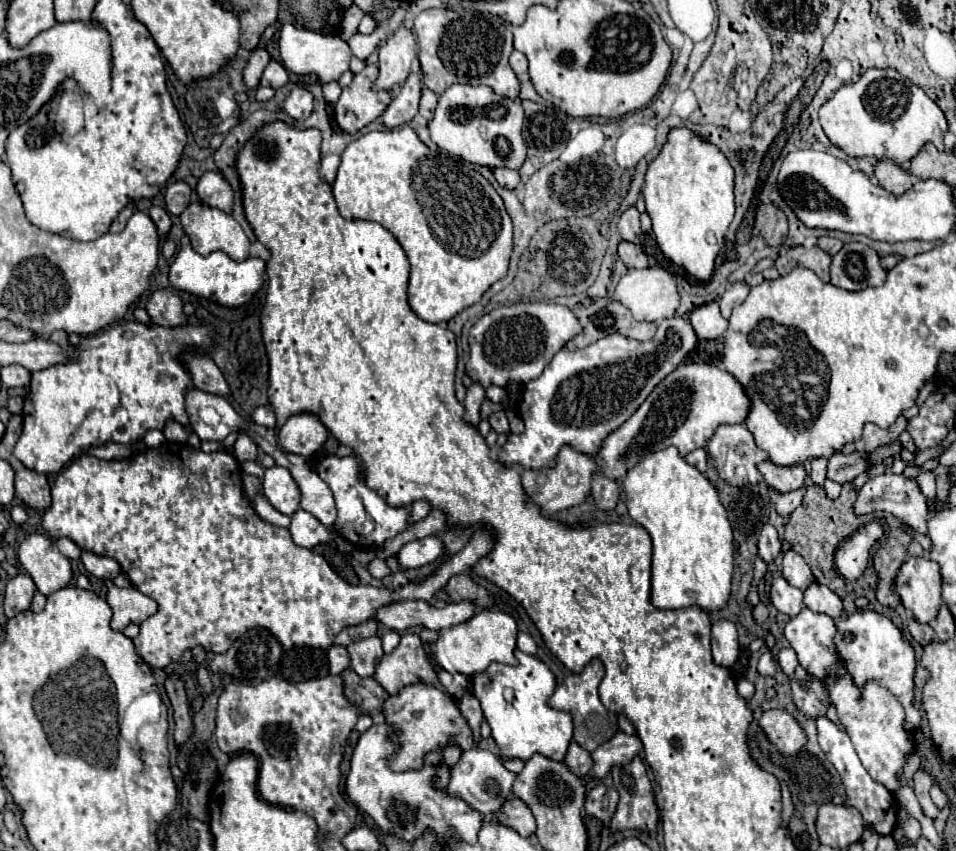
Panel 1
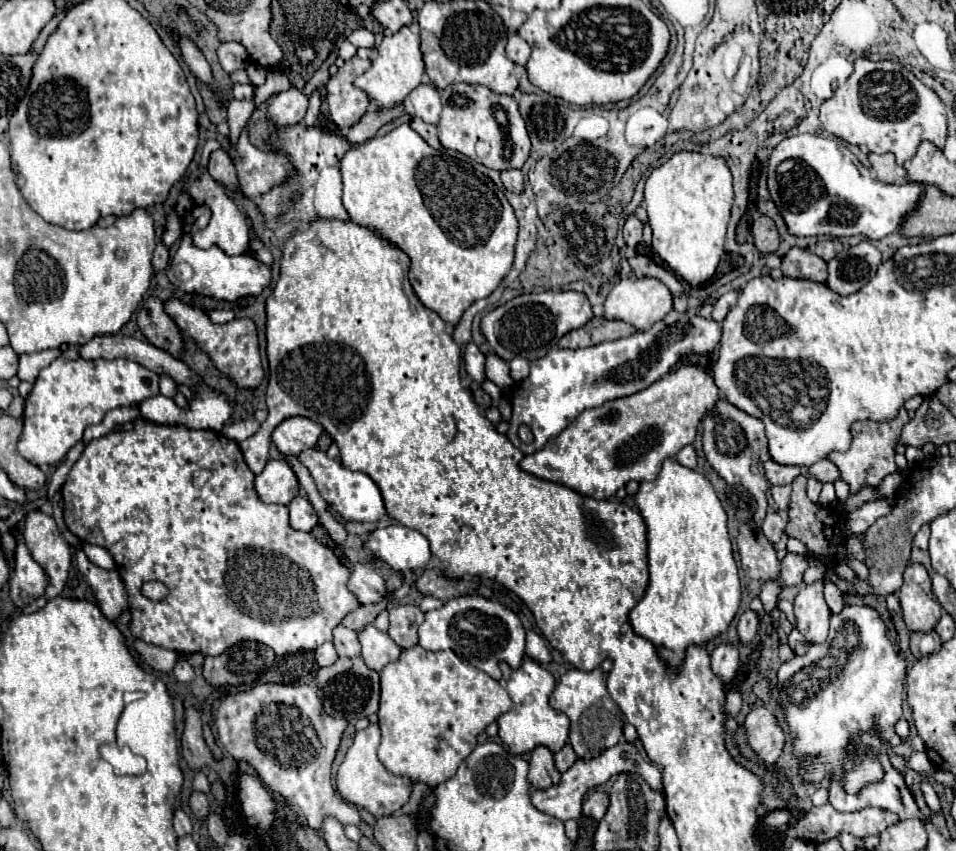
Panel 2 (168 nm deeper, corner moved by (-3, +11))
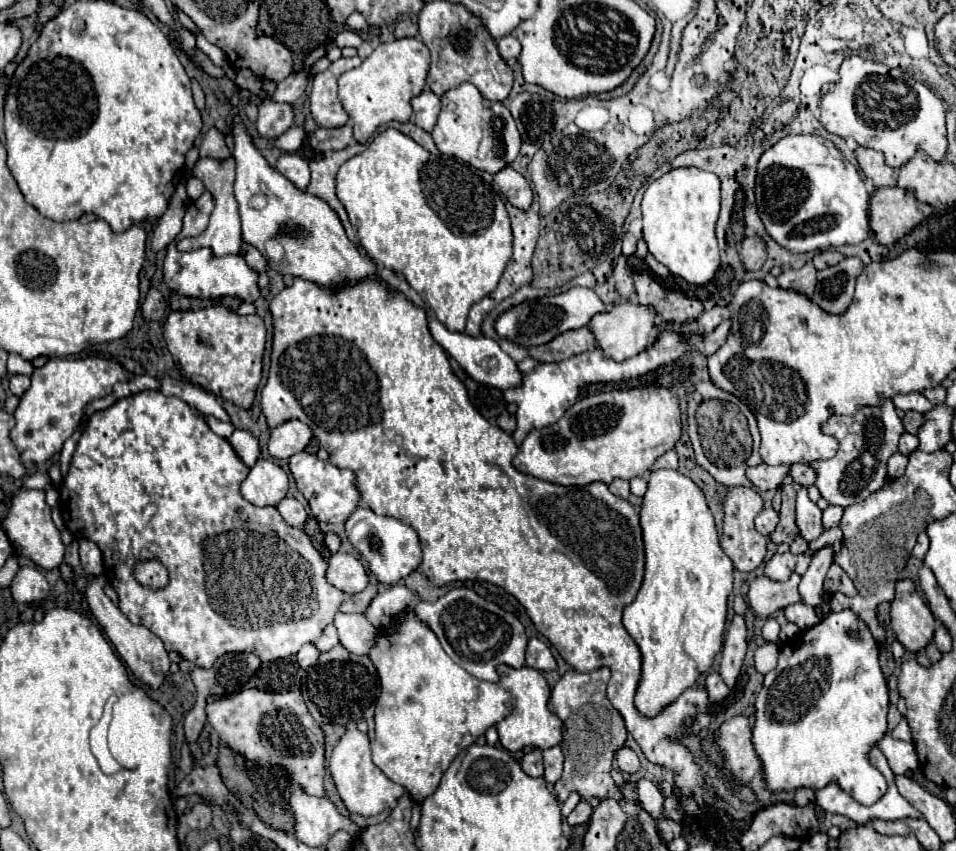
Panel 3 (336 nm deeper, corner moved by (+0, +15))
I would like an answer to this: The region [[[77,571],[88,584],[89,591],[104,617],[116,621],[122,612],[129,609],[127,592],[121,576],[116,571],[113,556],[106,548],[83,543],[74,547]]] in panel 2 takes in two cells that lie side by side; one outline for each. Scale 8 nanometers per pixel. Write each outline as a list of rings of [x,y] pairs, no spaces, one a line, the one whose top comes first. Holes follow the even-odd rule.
[[[83,543],[81,547],[92,564],[95,564],[103,570],[114,570],[116,568],[113,556],[110,555],[110,552],[108,552],[106,548],[87,543]]]
[[[81,545],[74,547],[74,550],[77,571],[88,584],[89,591],[94,595],[100,611],[110,621],[116,621],[122,612],[129,609],[127,592],[121,576],[116,569],[103,570],[92,564]]]

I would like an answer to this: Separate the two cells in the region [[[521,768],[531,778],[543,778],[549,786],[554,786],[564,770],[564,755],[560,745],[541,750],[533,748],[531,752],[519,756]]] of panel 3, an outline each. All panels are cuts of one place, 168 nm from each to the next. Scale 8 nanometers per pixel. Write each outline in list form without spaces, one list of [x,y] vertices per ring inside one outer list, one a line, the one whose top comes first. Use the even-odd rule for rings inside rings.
[[[560,745],[553,746],[542,750],[544,776],[542,777],[548,782],[549,786],[554,786],[559,778],[561,778],[564,770],[564,755]]]
[[[533,748],[531,752],[519,756],[521,768],[531,778],[542,778],[544,776],[543,754],[539,748]]]

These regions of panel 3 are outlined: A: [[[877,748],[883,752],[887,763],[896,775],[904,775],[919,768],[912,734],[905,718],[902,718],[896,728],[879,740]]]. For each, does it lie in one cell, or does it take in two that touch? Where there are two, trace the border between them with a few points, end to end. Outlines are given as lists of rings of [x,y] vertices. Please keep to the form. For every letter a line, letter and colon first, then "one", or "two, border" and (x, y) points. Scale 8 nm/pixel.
A: two, border (889, 732), (894, 738), (911, 741)

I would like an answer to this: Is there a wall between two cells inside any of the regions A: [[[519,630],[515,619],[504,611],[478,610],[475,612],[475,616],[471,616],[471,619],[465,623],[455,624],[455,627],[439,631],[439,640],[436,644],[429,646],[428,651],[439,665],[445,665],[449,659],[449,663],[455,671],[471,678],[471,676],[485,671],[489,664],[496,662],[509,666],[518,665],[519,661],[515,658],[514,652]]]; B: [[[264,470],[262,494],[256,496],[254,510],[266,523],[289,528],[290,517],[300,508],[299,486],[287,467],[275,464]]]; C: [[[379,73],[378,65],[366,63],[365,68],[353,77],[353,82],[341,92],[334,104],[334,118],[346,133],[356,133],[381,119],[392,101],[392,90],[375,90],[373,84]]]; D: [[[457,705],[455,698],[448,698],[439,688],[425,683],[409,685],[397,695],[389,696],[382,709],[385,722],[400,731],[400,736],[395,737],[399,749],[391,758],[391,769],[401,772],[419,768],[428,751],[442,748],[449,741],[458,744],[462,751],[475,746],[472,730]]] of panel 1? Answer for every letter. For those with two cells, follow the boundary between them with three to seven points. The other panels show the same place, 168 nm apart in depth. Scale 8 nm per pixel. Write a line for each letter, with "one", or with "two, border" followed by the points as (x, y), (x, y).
A: one
B: two, border (263, 493), (277, 510), (289, 518)
C: one
D: one

